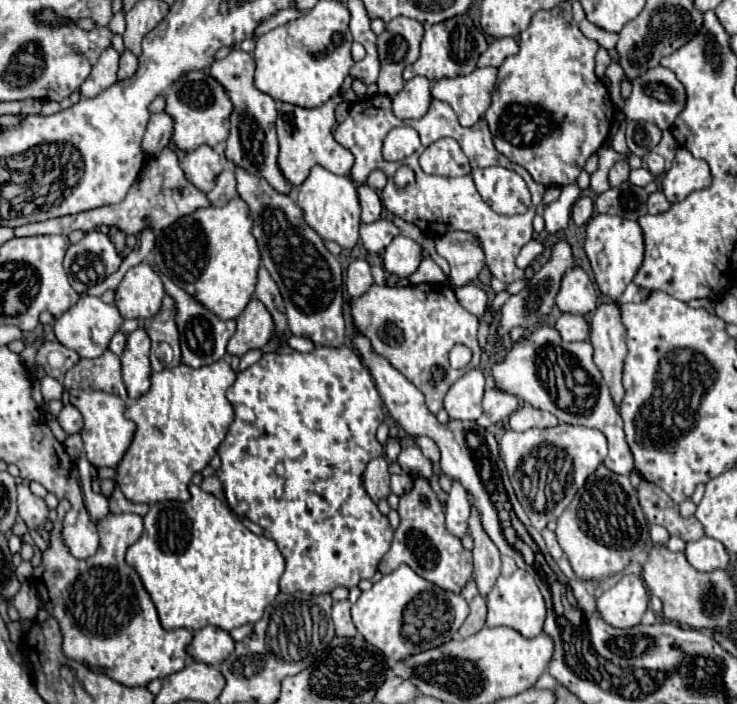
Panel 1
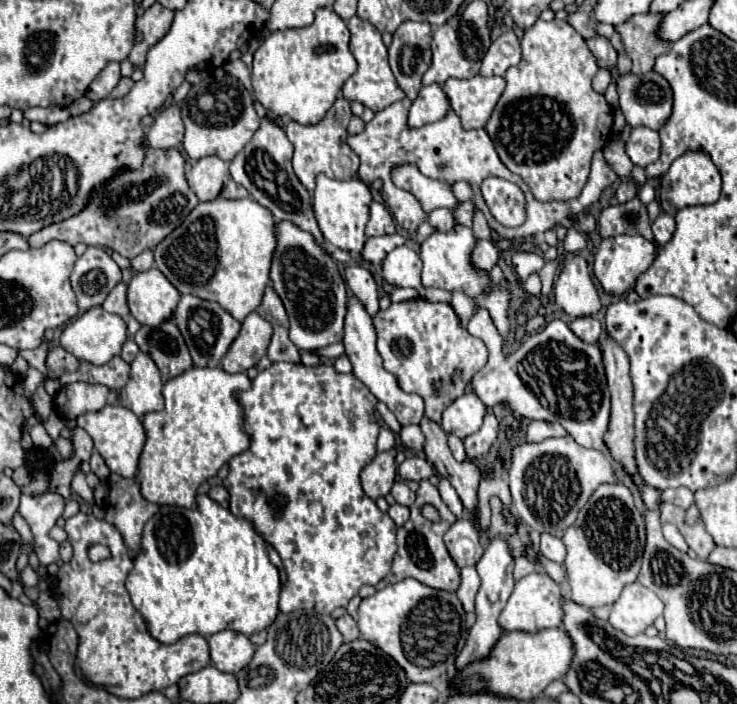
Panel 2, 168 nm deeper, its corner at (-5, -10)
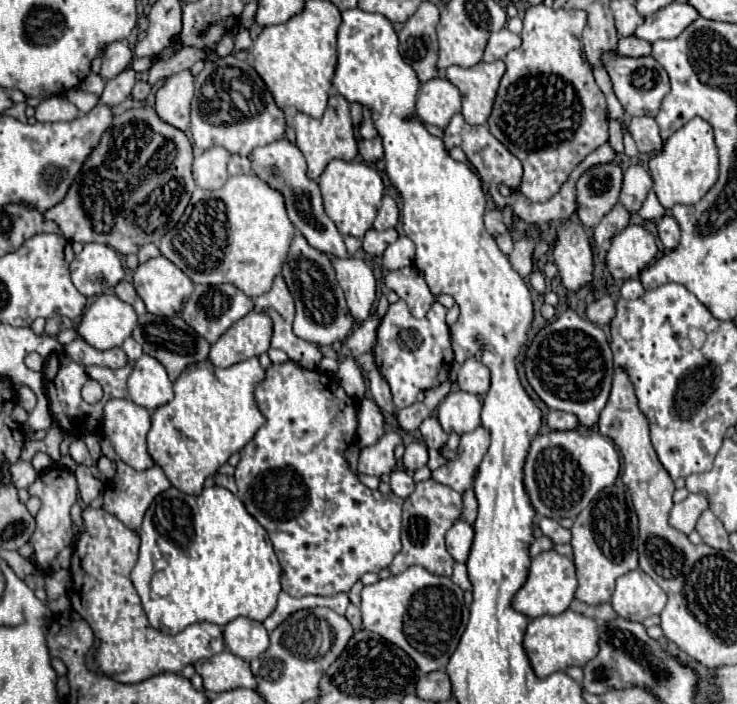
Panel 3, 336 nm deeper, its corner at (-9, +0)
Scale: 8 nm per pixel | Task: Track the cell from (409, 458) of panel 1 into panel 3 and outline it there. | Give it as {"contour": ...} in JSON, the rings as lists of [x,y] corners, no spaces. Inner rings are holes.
{"contour":[[[422,442],[408,444],[402,462],[404,462],[404,466],[408,470],[418,470],[418,468],[426,466],[426,462],[428,462],[428,448],[426,448],[426,444],[422,444]]]}

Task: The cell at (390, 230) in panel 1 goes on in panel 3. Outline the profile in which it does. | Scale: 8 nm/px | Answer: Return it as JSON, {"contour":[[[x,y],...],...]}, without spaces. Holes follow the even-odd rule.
{"contour":[[[372,228],[372,230],[368,230],[364,234],[362,248],[370,256],[382,256],[382,252],[386,250],[386,246],[392,244],[396,238],[398,238],[396,230],[382,230],[382,232],[378,232],[378,230]]]}

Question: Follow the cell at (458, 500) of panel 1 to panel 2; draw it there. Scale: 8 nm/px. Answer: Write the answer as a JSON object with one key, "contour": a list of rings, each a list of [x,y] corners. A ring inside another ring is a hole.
{"contour":[[[468,518],[456,520],[448,528],[448,532],[444,534],[444,542],[446,542],[446,548],[448,548],[450,556],[454,558],[454,562],[460,568],[476,564],[482,558],[484,548],[480,544],[478,532],[474,530],[474,526]]]}

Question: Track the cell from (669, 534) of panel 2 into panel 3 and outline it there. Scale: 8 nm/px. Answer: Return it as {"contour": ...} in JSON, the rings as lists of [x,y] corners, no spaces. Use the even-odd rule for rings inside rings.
{"contour":[[[688,494],[686,500],[680,504],[674,504],[674,510],[670,512],[670,524],[684,534],[690,534],[700,518],[700,514],[708,508],[706,494]]]}

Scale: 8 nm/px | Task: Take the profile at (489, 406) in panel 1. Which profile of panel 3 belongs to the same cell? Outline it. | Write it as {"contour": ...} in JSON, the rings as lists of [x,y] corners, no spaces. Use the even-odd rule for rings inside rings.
{"contour":[[[478,426],[474,432],[462,434],[456,454],[456,460],[448,460],[444,466],[432,470],[432,480],[450,486],[458,494],[464,494],[468,488],[472,488],[474,470],[486,454],[486,430]]]}

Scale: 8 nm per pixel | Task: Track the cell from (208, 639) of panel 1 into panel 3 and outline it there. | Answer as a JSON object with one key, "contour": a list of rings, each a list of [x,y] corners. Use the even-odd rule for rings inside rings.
{"contour":[[[236,618],[230,624],[226,624],[224,640],[226,640],[226,648],[232,654],[238,654],[240,658],[248,662],[254,660],[258,654],[262,654],[270,646],[264,624],[250,618]]]}

